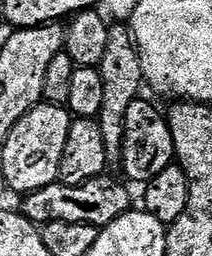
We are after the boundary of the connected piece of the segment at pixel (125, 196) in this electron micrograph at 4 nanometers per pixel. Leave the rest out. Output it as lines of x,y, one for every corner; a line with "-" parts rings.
109,173
100,175
98,179
93,179
90,183
84,183
78,187
58,181
38,191
32,191
20,200
20,214
26,215
31,222
38,225
55,221
71,221
91,225
98,229
105,228
116,218
131,210
128,191
130,188
120,178
119,180
112,179
111,175

